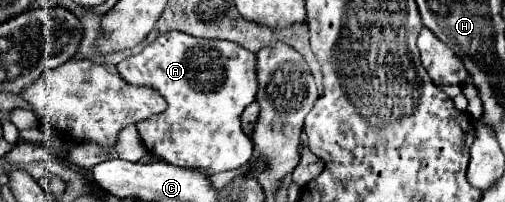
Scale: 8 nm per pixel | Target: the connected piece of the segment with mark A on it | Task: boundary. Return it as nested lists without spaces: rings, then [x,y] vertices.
[[[168,31],[156,37],[154,43],[142,49],[142,53],[132,55],[118,63],[120,75],[132,83],[132,85],[148,85],[152,89],[158,89],[160,95],[168,101],[168,109],[160,115],[154,115],[146,121],[142,121],[138,127],[138,133],[154,155],[160,159],[172,163],[172,165],[184,165],[184,167],[200,167],[206,169],[206,173],[220,173],[228,169],[242,167],[252,157],[252,141],[244,133],[240,115],[242,111],[256,99],[256,55],[242,45],[236,45],[232,41],[220,41],[220,39],[200,39],[192,37],[180,31]]]

